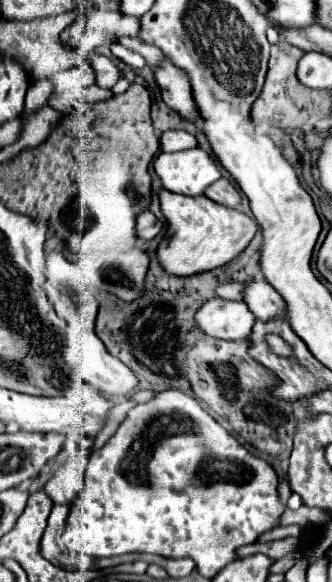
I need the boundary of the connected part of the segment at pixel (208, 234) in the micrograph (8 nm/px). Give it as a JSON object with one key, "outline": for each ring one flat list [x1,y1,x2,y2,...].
{"outline":[[160,190,160,210,168,220,166,238,158,246,160,266,174,276,192,276,234,260,254,238,258,226,240,210,212,202,206,196,184,196,168,190]]}

